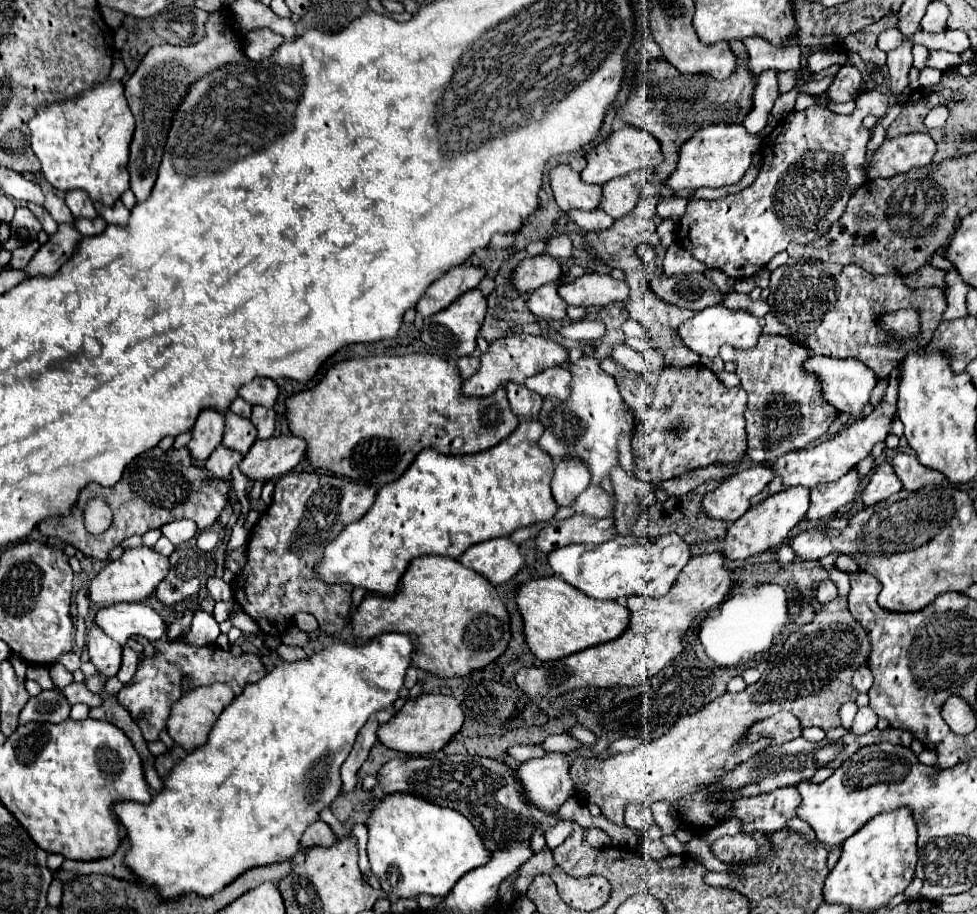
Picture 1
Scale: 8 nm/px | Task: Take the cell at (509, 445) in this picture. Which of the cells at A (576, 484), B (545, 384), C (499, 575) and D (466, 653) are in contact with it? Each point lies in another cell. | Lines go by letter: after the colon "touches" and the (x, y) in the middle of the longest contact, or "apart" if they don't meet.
A: touches (550, 486)
B: apart
C: touches (481, 542)
D: touches (407, 567)

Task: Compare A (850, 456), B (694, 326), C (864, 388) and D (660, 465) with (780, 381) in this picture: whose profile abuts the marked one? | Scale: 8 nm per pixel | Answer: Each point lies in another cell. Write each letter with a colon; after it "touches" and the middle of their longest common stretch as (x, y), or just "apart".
A: touches (789, 451)
B: touches (739, 349)
C: touches (818, 383)
D: touches (745, 418)

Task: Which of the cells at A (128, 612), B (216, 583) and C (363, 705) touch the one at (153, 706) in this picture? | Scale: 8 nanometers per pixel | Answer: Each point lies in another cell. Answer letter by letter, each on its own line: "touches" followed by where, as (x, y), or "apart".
A: touches (159, 637)
B: apart
C: touches (251, 682)

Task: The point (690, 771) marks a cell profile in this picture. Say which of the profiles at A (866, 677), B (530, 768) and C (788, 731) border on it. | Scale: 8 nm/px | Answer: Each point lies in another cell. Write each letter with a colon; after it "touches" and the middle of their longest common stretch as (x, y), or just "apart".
A: touches (851, 677)
B: touches (570, 776)
C: touches (766, 718)

